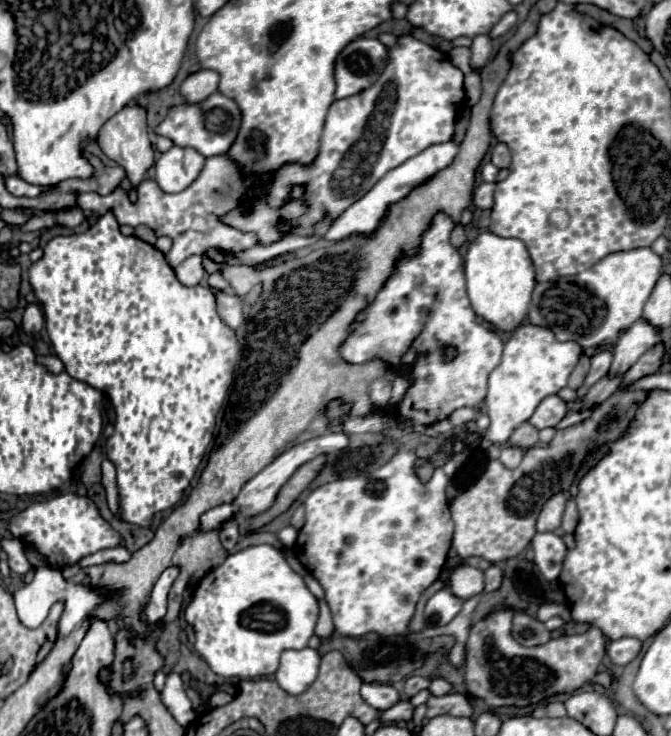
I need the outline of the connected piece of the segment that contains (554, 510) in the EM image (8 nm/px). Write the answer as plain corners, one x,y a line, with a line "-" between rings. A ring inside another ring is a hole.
563,493
553,495
545,503
545,507
541,509
539,519
537,519
537,531
539,533
555,531
561,525
561,517
563,517
563,511
565,511
565,503
567,503
567,497

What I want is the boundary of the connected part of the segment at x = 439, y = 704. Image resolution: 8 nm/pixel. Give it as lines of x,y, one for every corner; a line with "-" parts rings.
449,693
443,697
431,695
427,701
427,719
433,719
437,715
453,715
453,717
471,717
473,709
467,699
467,695
461,693

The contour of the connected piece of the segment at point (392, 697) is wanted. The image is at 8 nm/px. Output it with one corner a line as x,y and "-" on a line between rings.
363,683
361,697
367,705
381,711
393,707
401,699
401,695
391,685
379,685
379,683

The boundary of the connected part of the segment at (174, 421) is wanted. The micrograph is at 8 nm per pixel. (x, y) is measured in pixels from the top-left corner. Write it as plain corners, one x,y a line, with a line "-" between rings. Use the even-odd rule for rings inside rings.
113,213
99,217
99,221
89,231
85,231
81,235
61,235
61,237
51,239
43,251
45,251
45,255
37,263
33,263
33,267
29,271
29,281
35,289
37,299
43,303
51,345
53,345
57,357
65,363
65,371
73,379
89,383
91,387
97,387
99,391
105,391
107,397
111,399
117,419
115,419
115,435
109,437
109,441
107,441
107,459
117,469
117,489
119,489
119,499
121,499
121,507
123,507
123,519
127,523
133,523
139,527
149,527
151,519
157,511
165,511
181,501
183,491
189,487
193,475
197,473
197,469
203,461
205,449
214,439
216,418
222,408
223,399
227,397
231,383
234,383
235,374
242,358
242,347
235,337
235,331
219,319
213,291
209,287
201,287
201,285
195,285
195,287
181,285
175,277
175,271
165,261
165,255
161,251
157,251
153,245
145,243
139,237
121,235
119,223
115,221

